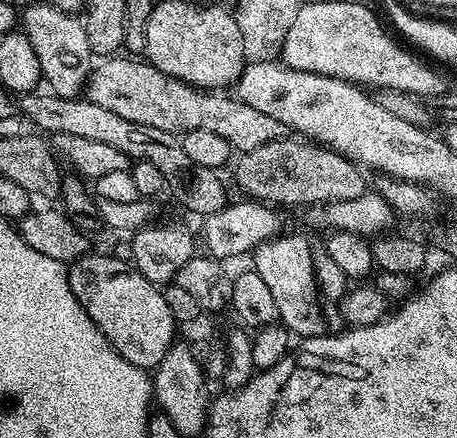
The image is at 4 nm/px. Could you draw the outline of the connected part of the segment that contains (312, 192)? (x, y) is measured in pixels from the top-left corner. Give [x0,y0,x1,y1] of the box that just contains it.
[235,137,367,205]

